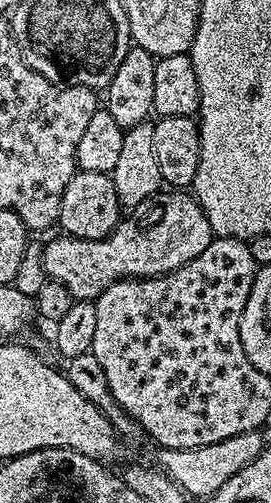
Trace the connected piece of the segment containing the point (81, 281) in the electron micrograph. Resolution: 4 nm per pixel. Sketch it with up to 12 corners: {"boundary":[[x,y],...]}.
{"boundary":[[192,192],[156,198],[150,225],[55,238],[44,276],[76,300],[161,277],[215,240]]}

